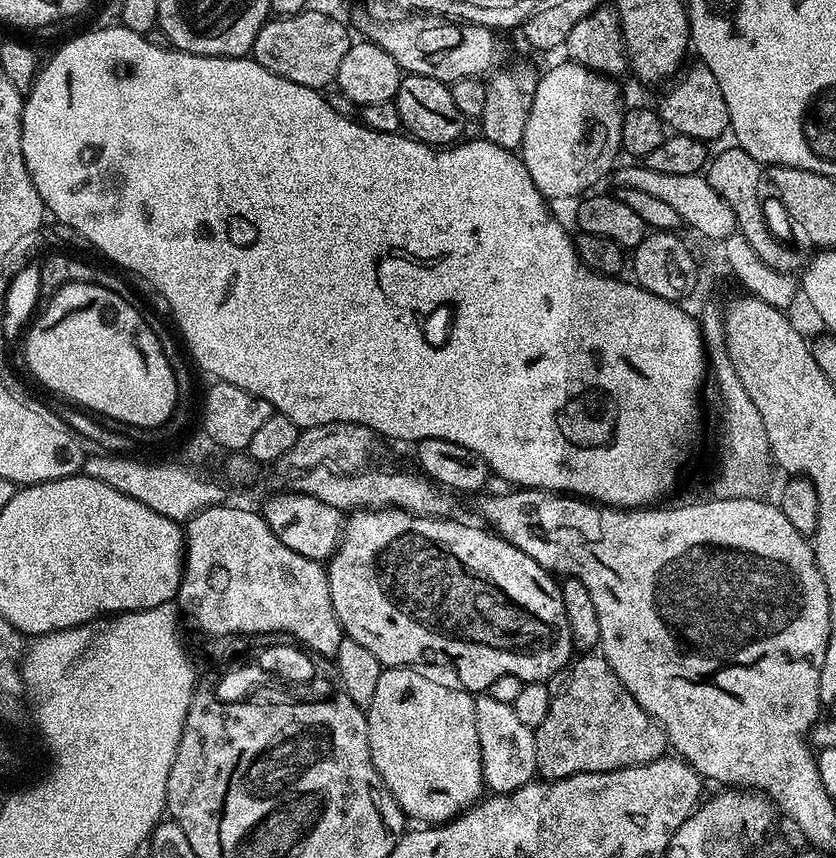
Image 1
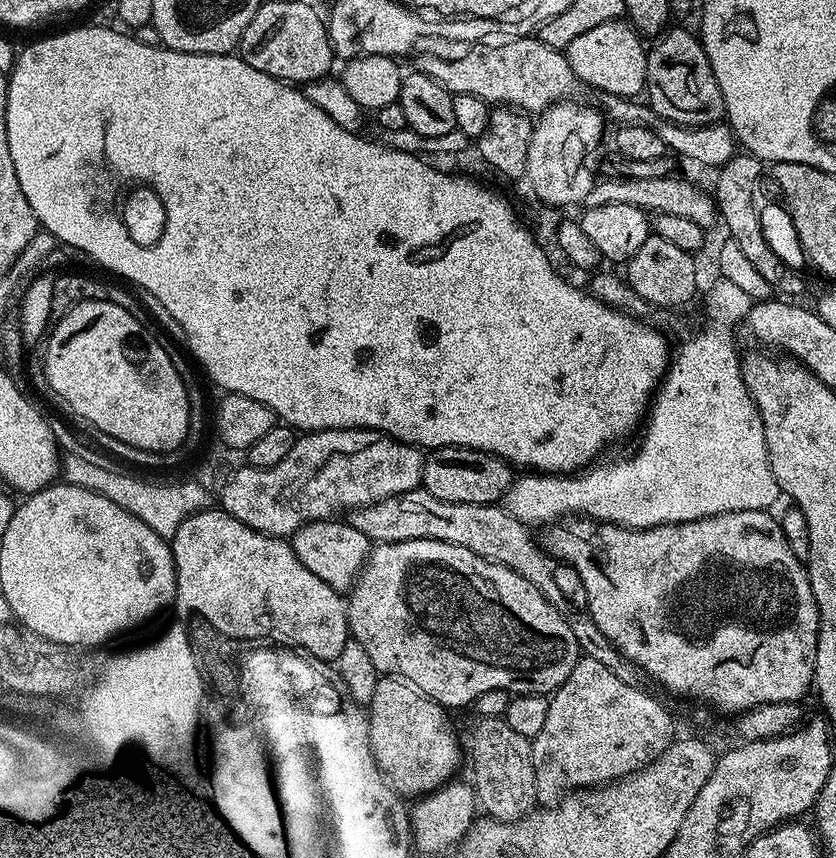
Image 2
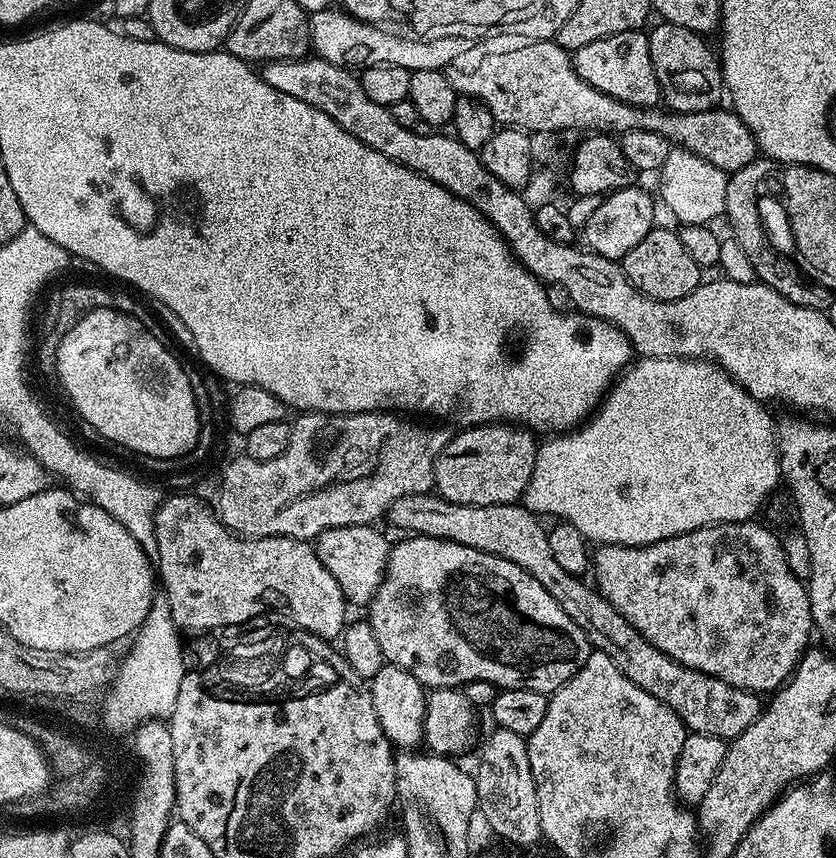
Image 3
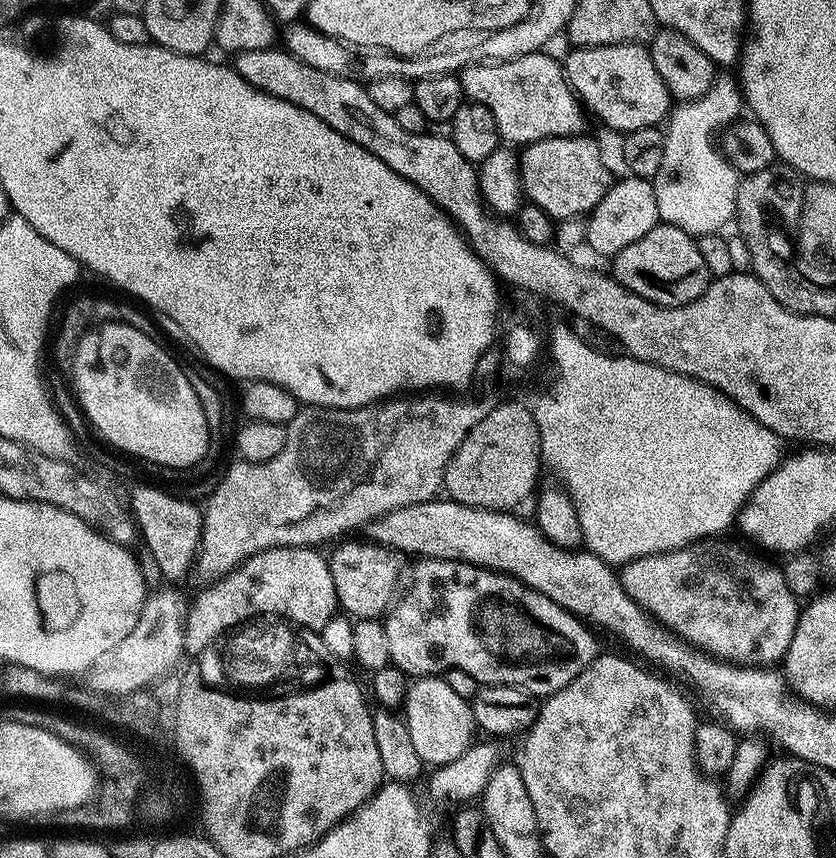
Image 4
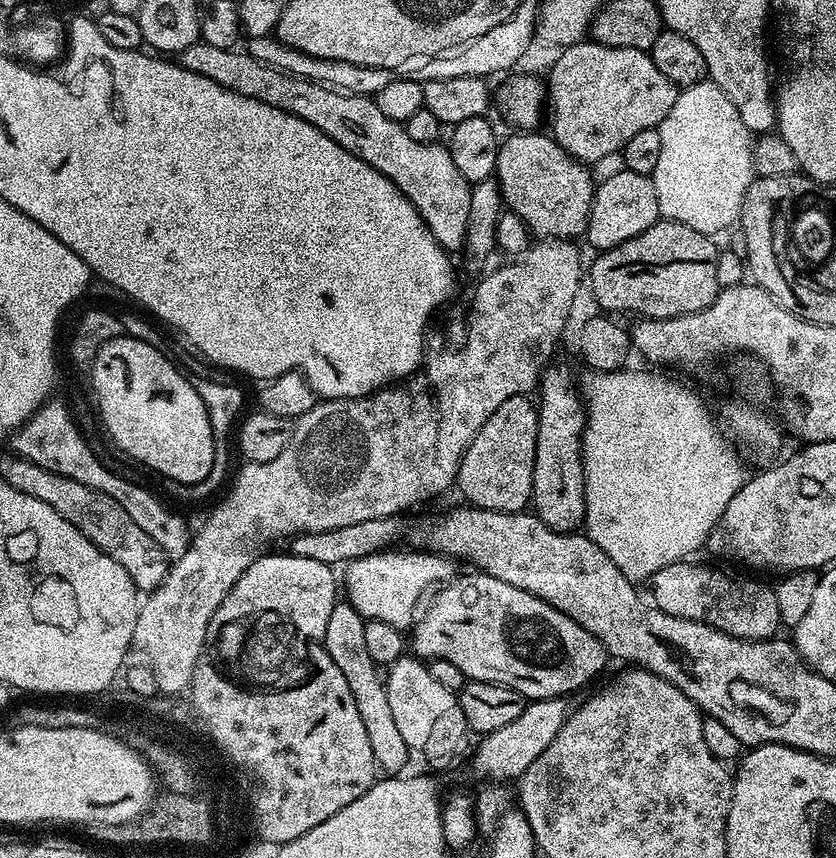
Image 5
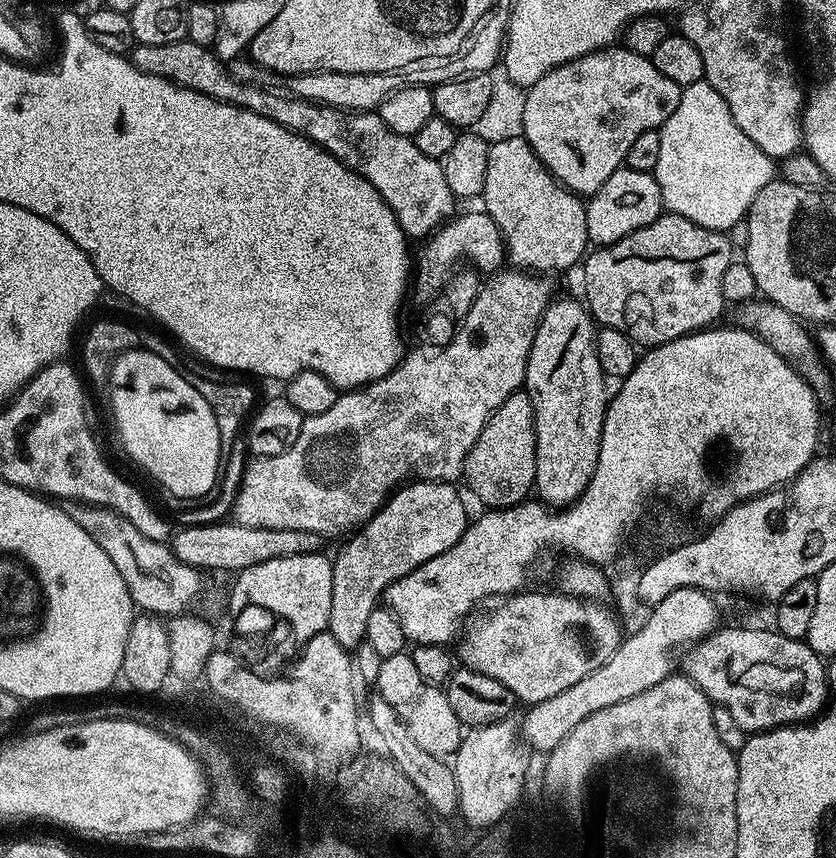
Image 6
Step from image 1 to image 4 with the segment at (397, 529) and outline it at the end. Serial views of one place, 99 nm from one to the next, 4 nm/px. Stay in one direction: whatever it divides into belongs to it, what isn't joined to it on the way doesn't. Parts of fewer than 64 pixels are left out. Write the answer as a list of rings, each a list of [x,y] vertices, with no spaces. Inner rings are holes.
[[[420,558],[415,564],[412,589],[404,597],[401,595],[383,617],[392,664],[409,677],[434,676],[457,668],[466,670],[477,685],[505,684],[523,688],[537,698],[547,698],[574,682],[598,655],[593,629],[585,621],[505,572],[457,560]]]

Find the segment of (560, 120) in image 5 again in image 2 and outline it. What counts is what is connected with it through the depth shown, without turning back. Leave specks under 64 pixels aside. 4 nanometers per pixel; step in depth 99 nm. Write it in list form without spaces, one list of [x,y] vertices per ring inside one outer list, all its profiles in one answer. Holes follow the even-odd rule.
[[[623,19],[602,22],[602,26],[594,26],[594,30],[586,30],[586,34],[574,38],[566,49],[566,55],[570,62],[570,70],[574,70],[577,81],[581,85],[589,84],[597,88],[597,93],[605,96],[626,96],[636,98],[645,91],[648,82],[648,54],[649,49],[644,48],[641,33],[631,23]]]

